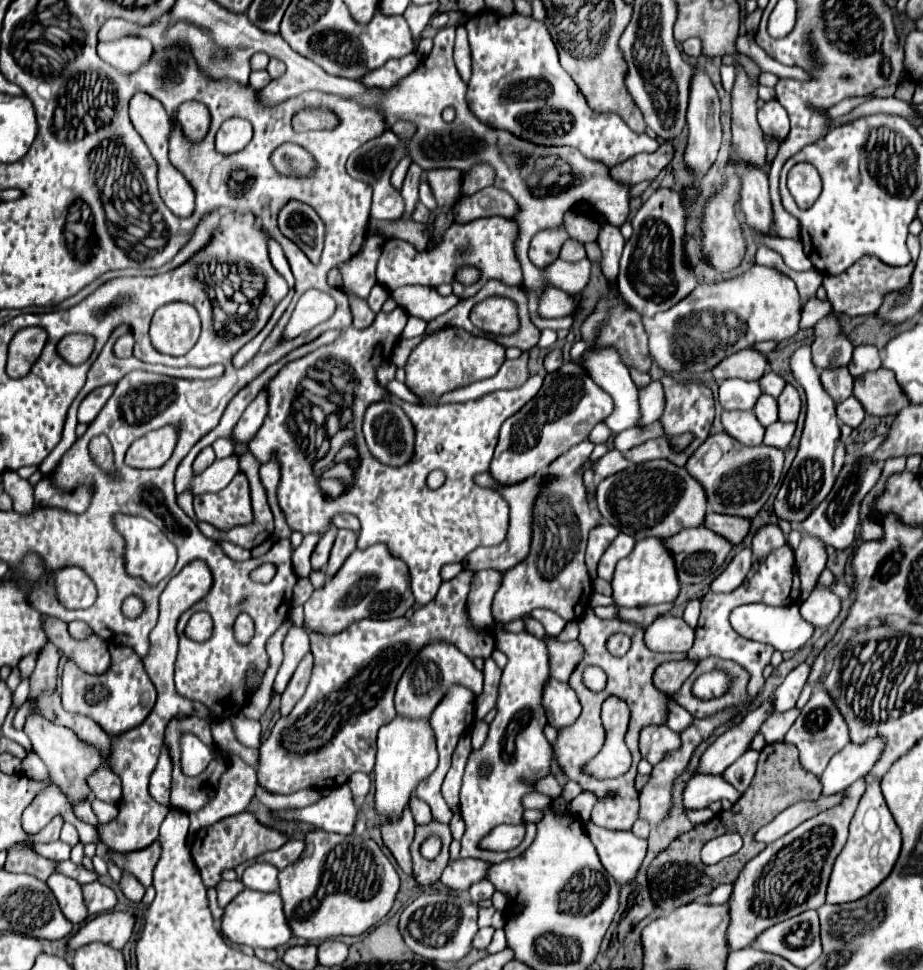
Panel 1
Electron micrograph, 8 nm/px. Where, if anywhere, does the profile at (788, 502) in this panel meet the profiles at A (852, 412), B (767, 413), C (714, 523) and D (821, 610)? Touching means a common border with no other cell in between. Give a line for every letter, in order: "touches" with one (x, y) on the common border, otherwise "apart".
A: touches (836, 415)
B: apart
C: apart
D: apart

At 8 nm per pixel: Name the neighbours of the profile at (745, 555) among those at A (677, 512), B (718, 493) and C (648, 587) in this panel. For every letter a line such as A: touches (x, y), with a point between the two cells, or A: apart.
A: apart
B: apart
C: apart

